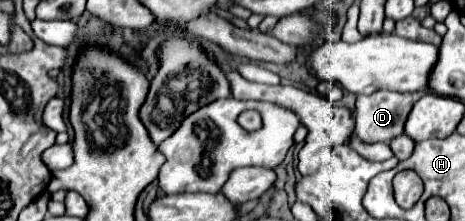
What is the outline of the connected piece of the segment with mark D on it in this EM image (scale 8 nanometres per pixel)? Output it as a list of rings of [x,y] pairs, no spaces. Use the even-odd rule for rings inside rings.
[[[376,91],[372,95],[358,95],[356,137],[364,143],[390,143],[404,133],[404,123],[412,105],[424,95],[426,91]]]

